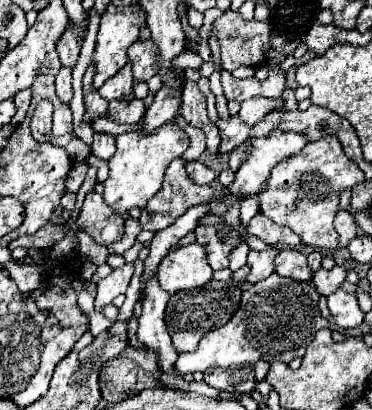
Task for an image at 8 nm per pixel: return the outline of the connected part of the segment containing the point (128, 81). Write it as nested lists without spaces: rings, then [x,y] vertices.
[[[125,65],[117,75],[113,75],[109,81],[103,83],[99,89],[101,97],[105,101],[123,99],[127,103],[133,101],[133,77],[131,77],[131,65]]]

